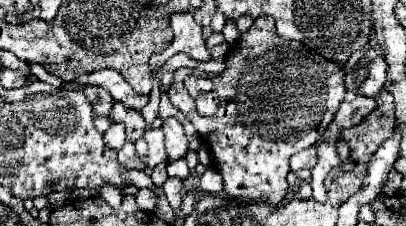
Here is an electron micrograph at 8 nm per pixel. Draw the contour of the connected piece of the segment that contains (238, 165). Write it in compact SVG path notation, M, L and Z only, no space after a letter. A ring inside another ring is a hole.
M261 16L239 36L225 58L225 70L221 74L193 70L193 75L215 79L213 84L219 90L221 106L213 116L203 118L195 110L183 86L185 68L175 72L167 96L171 104L193 120L193 126L211 148L213 166L223 176L225 192L237 198L279 204L287 194L285 178L289 172L289 158L319 140L321 130L329 126L343 102L347 92L343 86L345 68L325 60L301 42L281 38L275 30L275 20L271 16ZM249 150L255 150L255 158L249 158Z

